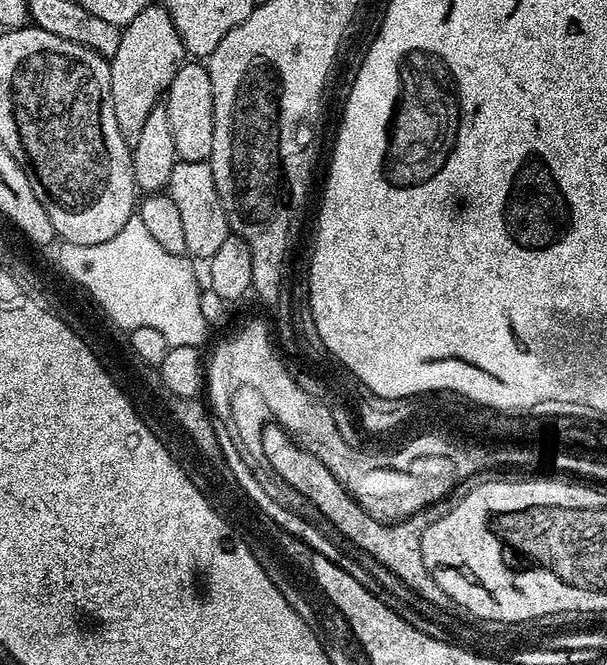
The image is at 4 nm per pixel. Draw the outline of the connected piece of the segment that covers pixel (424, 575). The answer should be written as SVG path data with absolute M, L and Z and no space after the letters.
M269 423L261 438L265 459L272 469L278 474L282 474L282 478L286 482L290 482L290 486L294 490L298 490L298 494L302 494L311 504L318 506L321 514L330 522L334 522L334 526L345 541L348 539L354 547L361 548L364 556L372 556L380 562L387 570L392 571L402 583L405 583L414 594L428 600L441 613L449 612L452 616L461 617L465 615L464 608L458 606L458 602L454 602L450 598L450 594L446 594L446 590L442 590L442 586L438 586L438 582L434 582L434 578L430 574L430 570L426 570L426 562L422 558L422 538L429 526L444 515L446 508L443 503L423 508L418 514L400 520L397 524L385 524L383 520L376 520L371 514L364 512L359 502L338 482L338 478L334 474L330 474L322 461L314 458L313 454L300 447L296 440L289 436L279 424Z

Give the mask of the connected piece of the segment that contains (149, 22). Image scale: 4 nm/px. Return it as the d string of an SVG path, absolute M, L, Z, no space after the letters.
M153 2L138 14L129 24L123 25L118 42L118 50L110 57L110 99L114 102L114 118L118 121L118 130L129 146L136 144L142 135L142 126L146 126L146 118L150 118L150 110L154 110L161 103L167 93L170 82L174 82L174 74L178 74L180 67L186 63L184 43L164 8L163 3Z

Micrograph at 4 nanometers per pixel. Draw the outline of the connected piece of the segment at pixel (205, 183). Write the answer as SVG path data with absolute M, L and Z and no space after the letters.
M177 159L174 171L170 174L166 195L172 199L174 206L178 206L186 234L187 255L197 261L200 259L200 262L208 261L230 234L228 215L222 206L222 198L218 198L218 186L214 186L212 165L207 160L186 162Z

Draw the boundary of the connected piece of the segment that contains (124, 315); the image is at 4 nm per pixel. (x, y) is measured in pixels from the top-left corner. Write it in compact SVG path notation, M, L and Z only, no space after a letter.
M134 214L126 226L110 238L110 242L102 242L98 246L71 244L58 261L58 266L63 275L71 274L92 288L120 324L158 330L173 348L200 348L210 334L210 327L200 305L202 284L200 286L196 281L191 263L191 259L165 250L150 235L150 230L142 226L139 215Z

